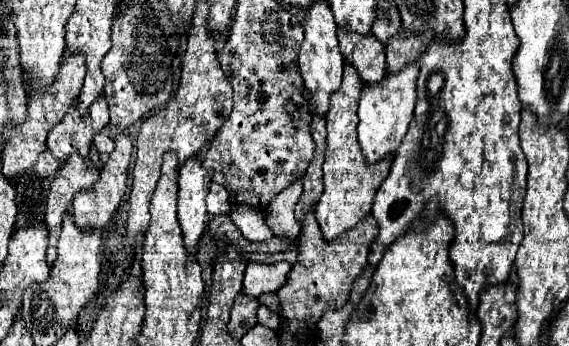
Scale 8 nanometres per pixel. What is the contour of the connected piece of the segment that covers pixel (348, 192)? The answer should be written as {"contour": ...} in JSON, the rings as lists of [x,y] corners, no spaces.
{"contour":[[[352,63],[344,65],[344,81],[338,91],[330,97],[330,109],[326,113],[326,127],[328,127],[328,149],[324,161],[324,193],[316,203],[314,215],[320,223],[324,239],[334,239],[340,233],[354,227],[360,219],[364,219],[374,203],[374,195],[380,189],[382,181],[388,177],[392,159],[382,159],[380,163],[368,163],[364,153],[360,151],[356,125],[358,125],[358,97],[364,81],[360,79],[358,71]]]}

